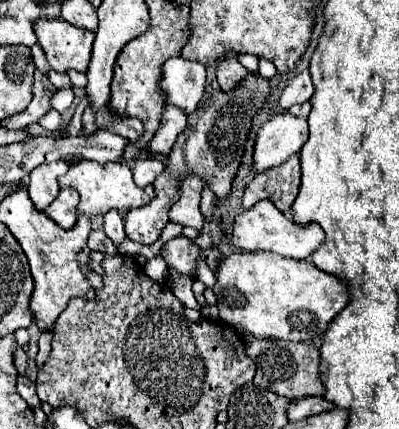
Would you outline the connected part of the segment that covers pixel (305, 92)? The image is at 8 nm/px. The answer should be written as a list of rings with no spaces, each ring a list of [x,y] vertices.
[[[308,72],[292,76],[290,82],[286,84],[284,92],[280,94],[276,114],[284,114],[284,112],[288,112],[290,106],[306,102],[312,96],[312,92],[314,92],[314,86],[312,86],[312,78],[310,78]]]

